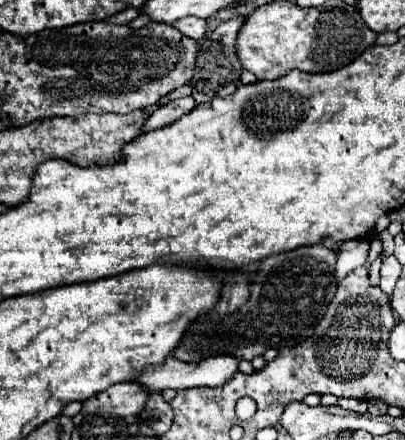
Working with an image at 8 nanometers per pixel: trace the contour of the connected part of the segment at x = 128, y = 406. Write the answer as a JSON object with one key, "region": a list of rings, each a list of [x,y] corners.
{"region":[[[131,381],[127,383],[117,383],[105,389],[103,393],[93,395],[91,399],[83,401],[83,415],[93,415],[93,413],[109,413],[109,415],[119,415],[119,417],[131,417],[139,415],[145,401],[147,401],[147,391],[141,389],[141,385],[135,385]]]}

